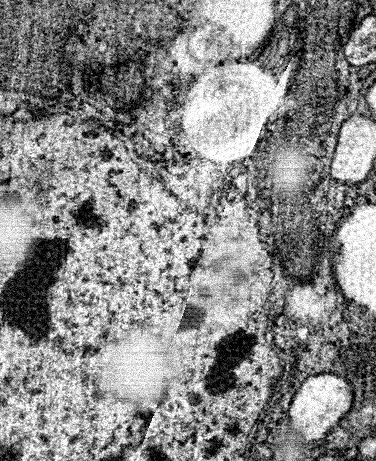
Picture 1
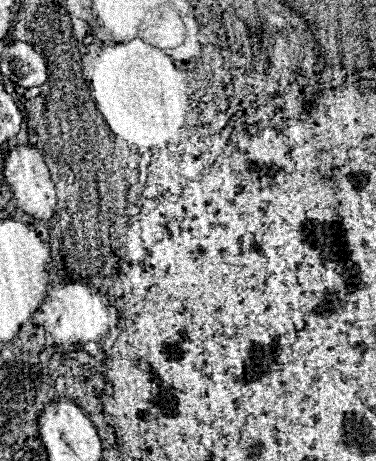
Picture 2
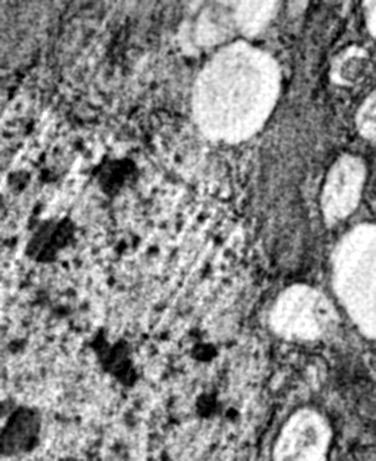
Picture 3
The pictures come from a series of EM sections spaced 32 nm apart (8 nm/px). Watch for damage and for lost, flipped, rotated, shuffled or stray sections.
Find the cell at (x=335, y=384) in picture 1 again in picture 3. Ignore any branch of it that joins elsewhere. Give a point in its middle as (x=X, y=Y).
(x=300, y=454)

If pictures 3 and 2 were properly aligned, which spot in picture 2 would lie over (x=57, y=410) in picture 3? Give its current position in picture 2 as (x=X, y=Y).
(x=318, y=410)

